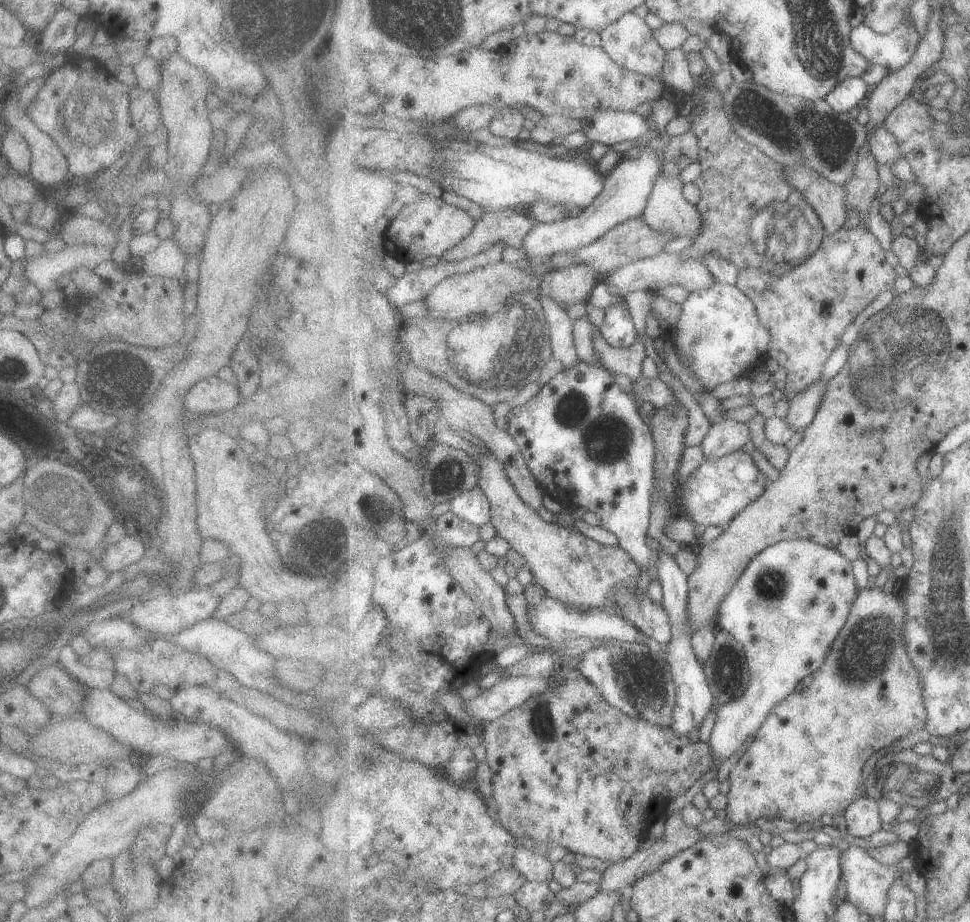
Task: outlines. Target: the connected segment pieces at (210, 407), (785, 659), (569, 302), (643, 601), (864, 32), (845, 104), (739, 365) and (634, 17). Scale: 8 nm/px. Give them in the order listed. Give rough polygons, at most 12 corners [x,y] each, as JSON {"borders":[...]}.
{"borders":[[[218,376],[192,386],[186,410],[220,414],[240,404],[240,392]],[[809,539],[754,557],[719,629],[752,682],[720,706],[712,770],[820,670],[853,560]],[[592,264],[546,274],[540,298],[561,308],[590,302],[601,277]],[[616,588],[624,616],[664,647],[673,624],[664,602]],[[914,18],[894,32],[864,23],[854,48],[889,72],[914,58],[920,41]],[[848,78],[826,100],[838,112],[862,107],[872,87]],[[739,285],[682,306],[677,344],[710,392],[746,377],[772,330]],[[646,18],[608,24],[603,46],[634,72],[666,81],[668,51]]]}

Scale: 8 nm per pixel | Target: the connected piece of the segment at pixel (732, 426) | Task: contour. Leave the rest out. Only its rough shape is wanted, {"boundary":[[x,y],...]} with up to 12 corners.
{"boundary":[[722,419],[703,442],[712,460],[742,450],[752,440],[748,422]]}

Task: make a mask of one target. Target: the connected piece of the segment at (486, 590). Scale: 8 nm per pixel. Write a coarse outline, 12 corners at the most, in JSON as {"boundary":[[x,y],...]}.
{"boundary":[[471,547],[446,552],[448,570],[494,630],[518,634],[504,586]]}

